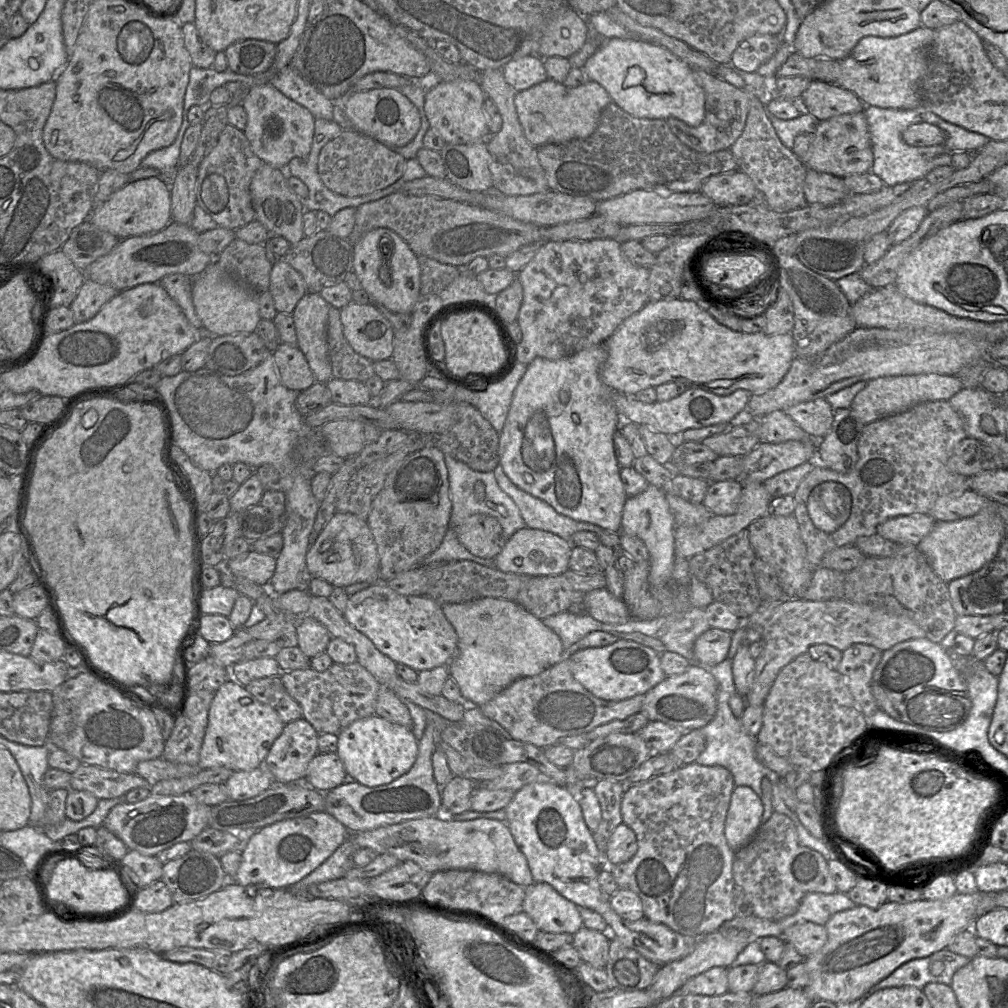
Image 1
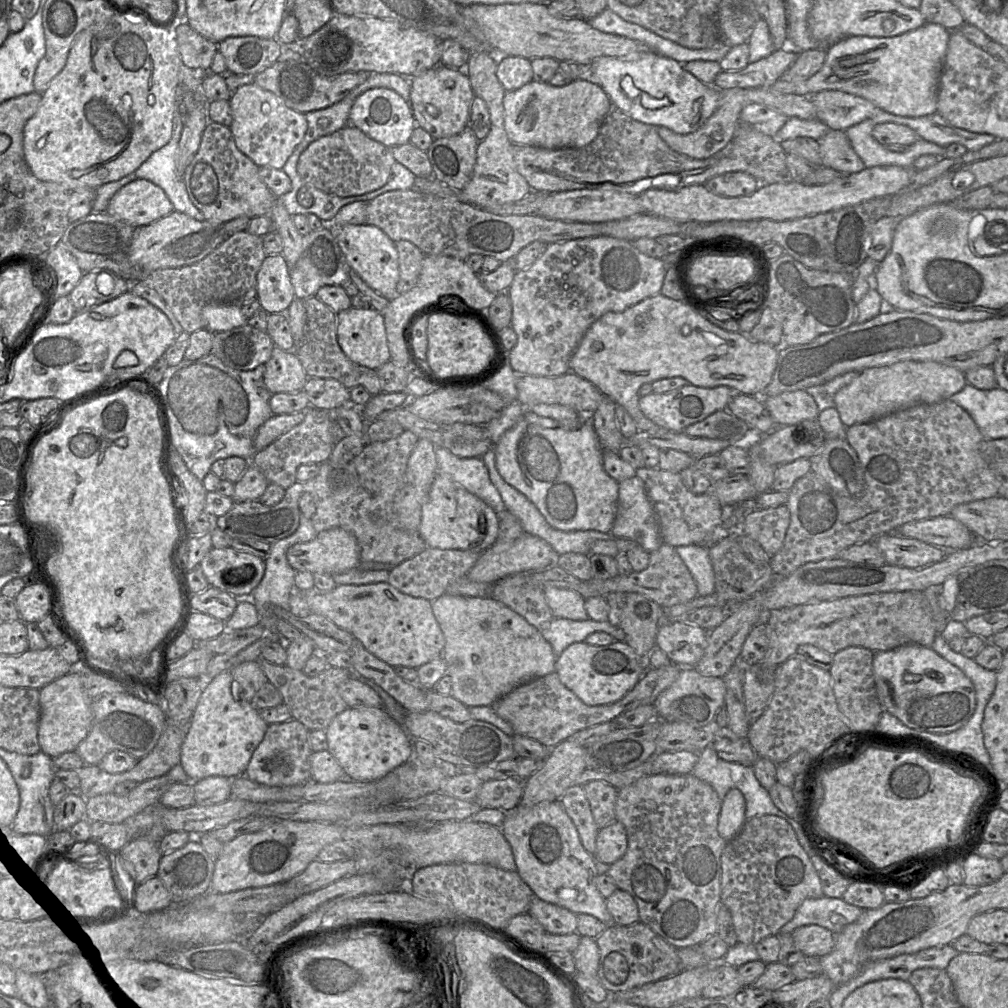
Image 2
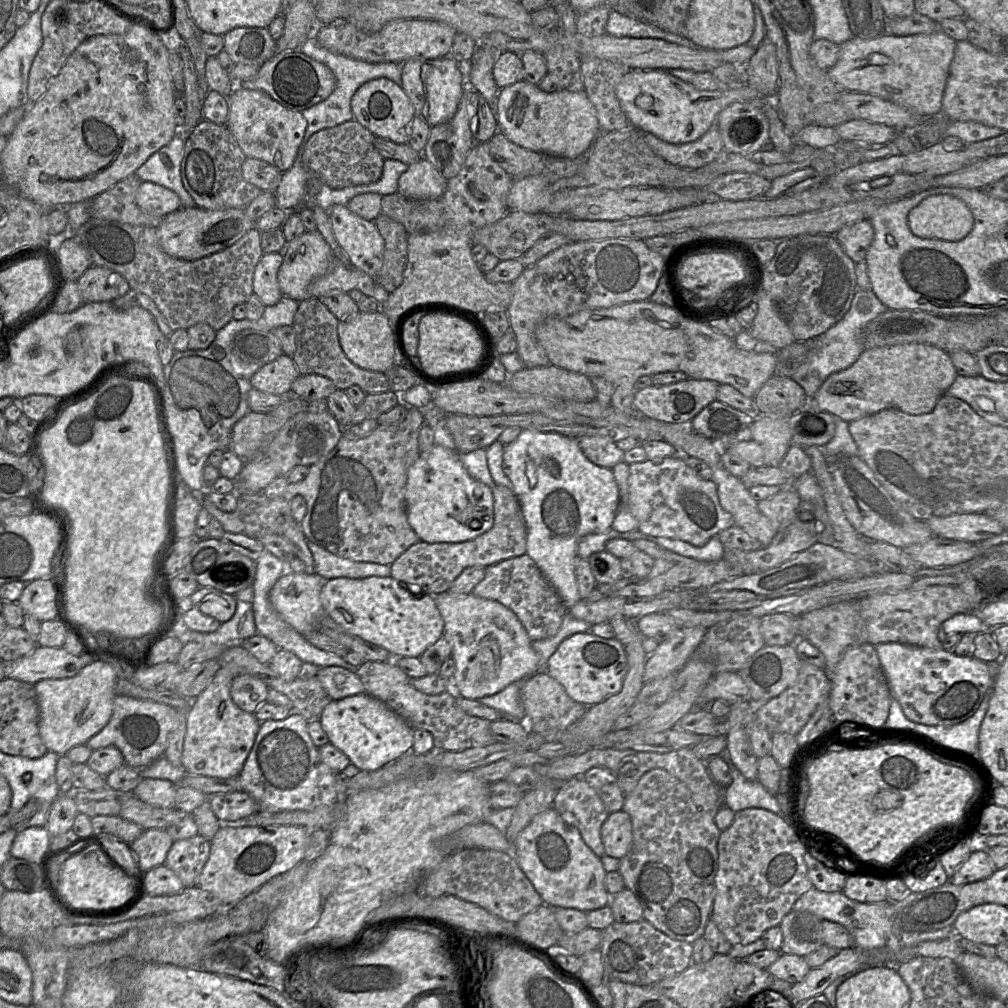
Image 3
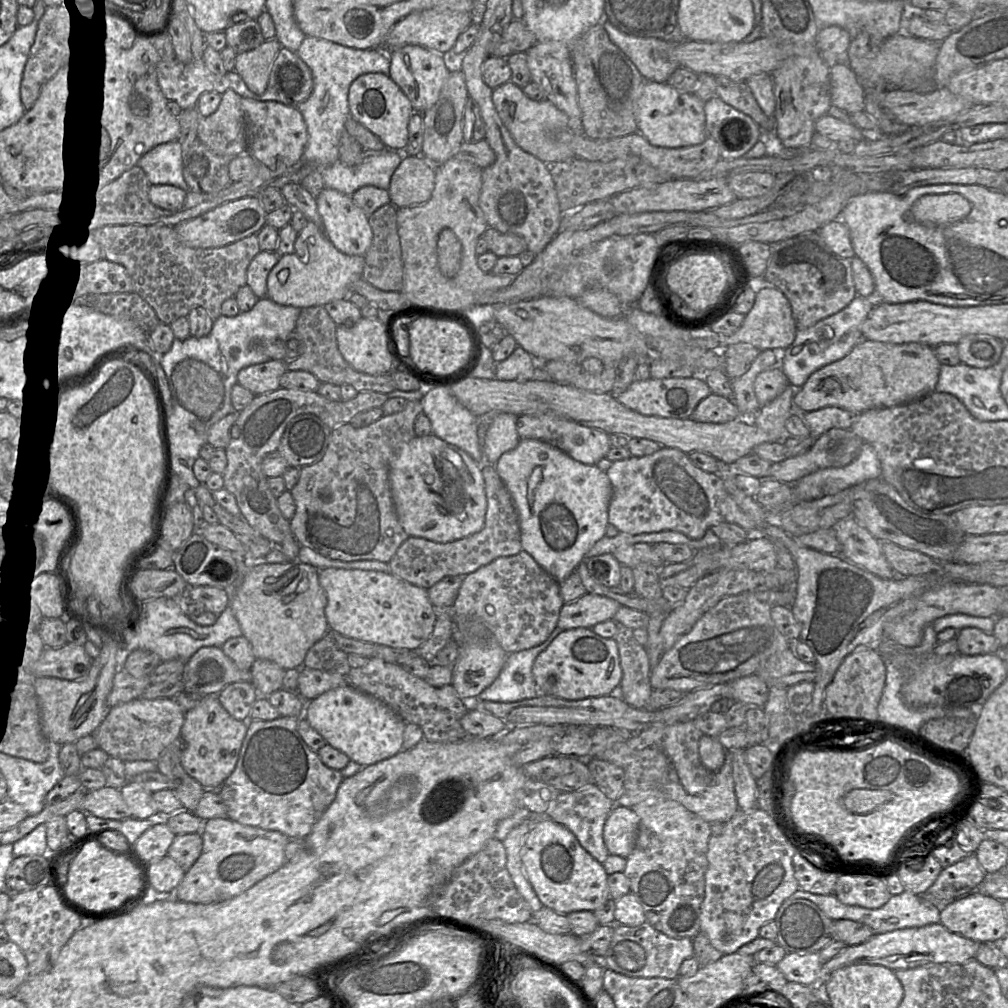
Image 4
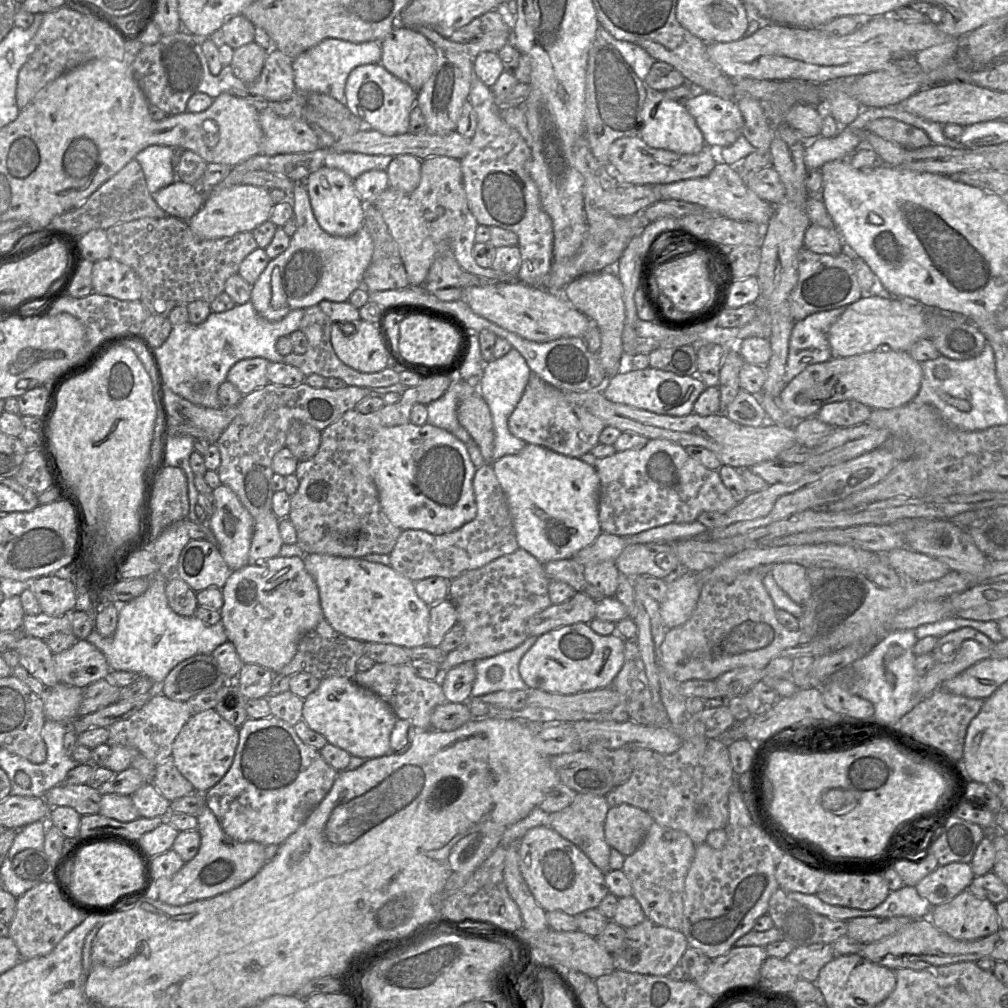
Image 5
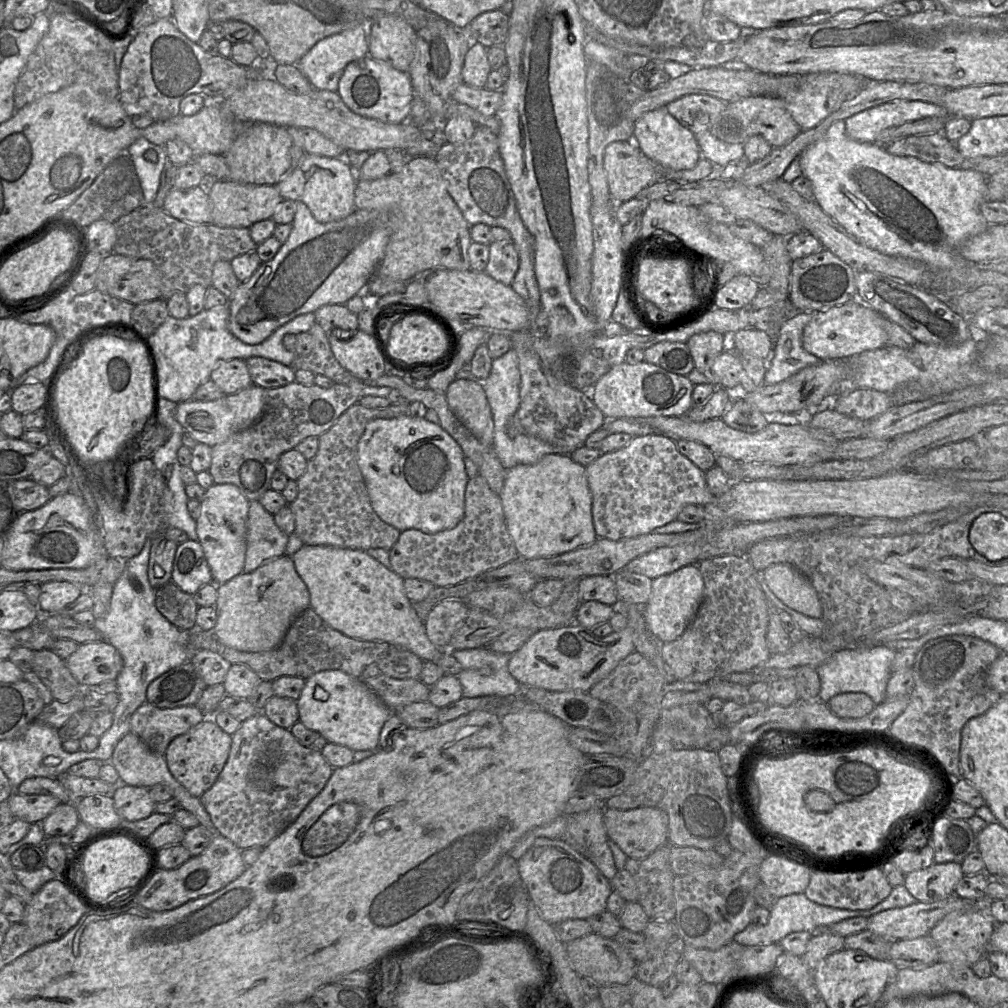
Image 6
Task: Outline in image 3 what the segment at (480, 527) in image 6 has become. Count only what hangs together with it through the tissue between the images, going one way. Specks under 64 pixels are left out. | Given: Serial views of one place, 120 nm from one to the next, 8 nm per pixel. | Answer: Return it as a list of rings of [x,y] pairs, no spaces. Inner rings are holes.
[[[495,485],[494,523],[490,530],[481,536],[459,543],[427,543],[418,541],[403,552],[390,566],[391,577],[407,586],[413,592],[430,594],[434,597],[449,591],[455,579],[470,567],[488,567],[503,560],[526,554],[527,528],[517,497],[506,486]]]

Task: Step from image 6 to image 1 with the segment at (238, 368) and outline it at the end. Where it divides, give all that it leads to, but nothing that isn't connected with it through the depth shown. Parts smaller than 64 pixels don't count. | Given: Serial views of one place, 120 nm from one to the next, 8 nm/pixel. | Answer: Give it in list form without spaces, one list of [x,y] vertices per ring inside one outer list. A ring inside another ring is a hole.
[[[281,343],[272,355],[280,381],[286,388],[303,391],[316,382],[304,354],[297,346]]]

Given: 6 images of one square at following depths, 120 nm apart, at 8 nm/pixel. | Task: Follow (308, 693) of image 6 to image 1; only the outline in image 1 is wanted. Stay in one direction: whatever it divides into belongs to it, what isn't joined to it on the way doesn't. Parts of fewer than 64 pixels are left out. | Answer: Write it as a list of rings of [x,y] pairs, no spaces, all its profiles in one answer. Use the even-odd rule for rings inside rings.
[[[372,715],[354,721],[338,734],[336,753],[346,773],[353,776],[356,782],[375,787],[391,783],[412,768],[418,754],[418,740],[411,729]]]

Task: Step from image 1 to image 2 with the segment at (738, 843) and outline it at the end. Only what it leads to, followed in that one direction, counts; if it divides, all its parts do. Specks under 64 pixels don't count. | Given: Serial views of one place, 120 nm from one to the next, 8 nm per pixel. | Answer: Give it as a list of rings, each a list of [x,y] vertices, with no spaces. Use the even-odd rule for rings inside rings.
[[[730,789],[722,800],[717,824],[718,833],[725,841],[734,838],[741,830],[746,821],[745,810],[745,798],[741,791]]]

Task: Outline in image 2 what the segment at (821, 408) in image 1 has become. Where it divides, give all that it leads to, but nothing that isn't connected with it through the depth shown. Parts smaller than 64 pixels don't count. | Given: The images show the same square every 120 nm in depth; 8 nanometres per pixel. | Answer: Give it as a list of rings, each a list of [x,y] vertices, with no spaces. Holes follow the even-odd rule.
[[[806,390],[766,397],[764,402],[778,426],[790,426],[803,420],[814,420],[820,413],[815,400]]]

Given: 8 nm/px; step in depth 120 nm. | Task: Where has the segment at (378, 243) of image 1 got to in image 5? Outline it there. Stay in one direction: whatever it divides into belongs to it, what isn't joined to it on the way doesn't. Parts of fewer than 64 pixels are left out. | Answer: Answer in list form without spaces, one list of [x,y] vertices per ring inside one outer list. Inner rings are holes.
[[[324,165],[307,177],[305,187],[318,224],[330,235],[350,237],[364,226],[366,204],[357,194],[354,180],[342,170]]]

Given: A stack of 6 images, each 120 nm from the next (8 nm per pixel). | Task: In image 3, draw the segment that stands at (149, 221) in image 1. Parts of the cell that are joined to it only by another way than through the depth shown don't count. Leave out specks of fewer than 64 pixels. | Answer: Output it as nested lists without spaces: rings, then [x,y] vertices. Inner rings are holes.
[[[143,181],[136,193],[136,203],[144,212],[165,217],[182,207],[179,196],[164,186]]]

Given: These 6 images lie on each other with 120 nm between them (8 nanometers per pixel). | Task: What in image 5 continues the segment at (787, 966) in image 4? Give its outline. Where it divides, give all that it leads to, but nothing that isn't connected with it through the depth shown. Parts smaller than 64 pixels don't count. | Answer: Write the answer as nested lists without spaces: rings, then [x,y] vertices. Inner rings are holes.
[[[811,944],[795,947],[785,961],[798,979],[815,983],[821,968],[835,956],[832,944]]]

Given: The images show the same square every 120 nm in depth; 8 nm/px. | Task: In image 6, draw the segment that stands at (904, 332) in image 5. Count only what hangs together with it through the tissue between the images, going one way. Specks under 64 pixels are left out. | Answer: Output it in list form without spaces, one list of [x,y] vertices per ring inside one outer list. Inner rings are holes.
[[[851,300],[827,310],[817,311],[804,327],[803,348],[823,361],[830,361],[852,358],[864,351],[889,344],[884,330],[874,325],[874,319],[877,317],[871,309],[859,300]]]

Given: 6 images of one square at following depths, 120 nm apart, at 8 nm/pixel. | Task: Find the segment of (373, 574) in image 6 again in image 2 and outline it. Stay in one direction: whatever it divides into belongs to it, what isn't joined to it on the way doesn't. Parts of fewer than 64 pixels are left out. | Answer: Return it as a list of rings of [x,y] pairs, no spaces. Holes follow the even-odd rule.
[[[388,582],[341,584],[330,592],[308,591],[306,600],[312,613],[323,615],[350,632],[370,653],[394,668],[400,665],[419,668],[443,652],[445,637],[433,613],[432,601],[402,593]]]

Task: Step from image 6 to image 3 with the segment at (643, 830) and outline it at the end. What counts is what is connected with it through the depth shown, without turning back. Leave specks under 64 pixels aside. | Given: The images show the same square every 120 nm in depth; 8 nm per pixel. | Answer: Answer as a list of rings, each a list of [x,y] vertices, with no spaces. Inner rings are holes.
[[[624,810],[609,814],[601,827],[605,855],[621,860],[631,849],[632,840],[630,816]]]

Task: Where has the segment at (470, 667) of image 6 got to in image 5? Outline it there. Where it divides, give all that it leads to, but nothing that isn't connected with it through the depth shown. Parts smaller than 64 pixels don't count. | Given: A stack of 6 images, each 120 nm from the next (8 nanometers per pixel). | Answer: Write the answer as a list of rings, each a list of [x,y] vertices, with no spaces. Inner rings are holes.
[[[528,637],[513,650],[496,656],[474,661],[476,678],[471,696],[478,697],[498,691],[519,691],[528,689],[519,674],[519,663],[538,637]]]

